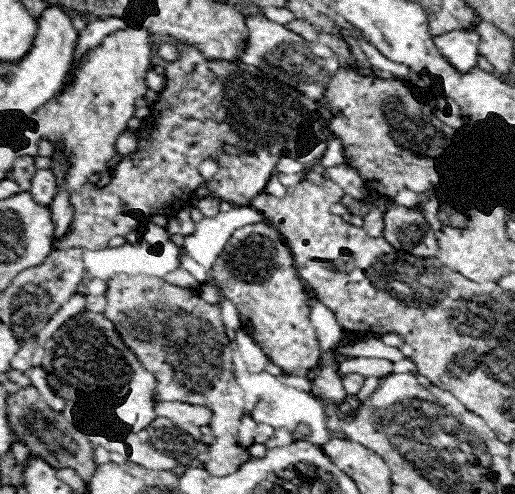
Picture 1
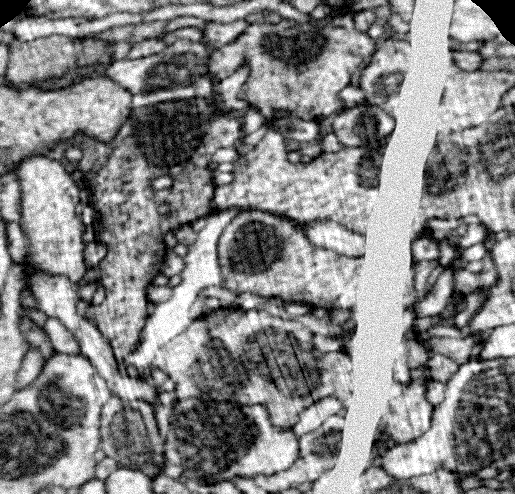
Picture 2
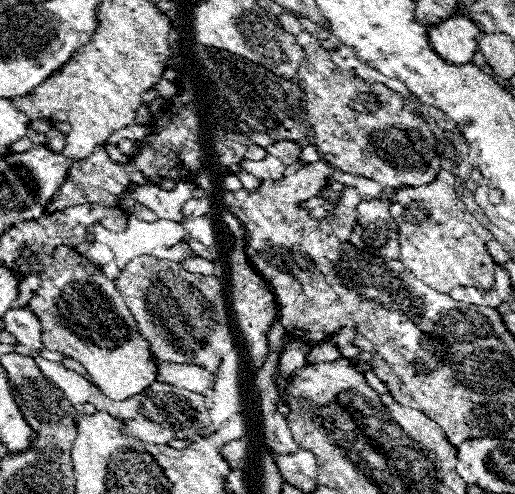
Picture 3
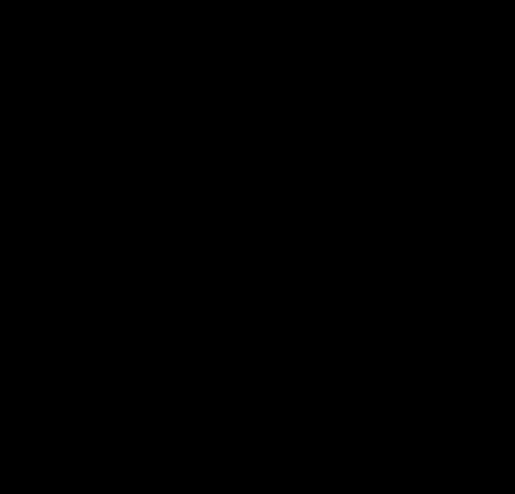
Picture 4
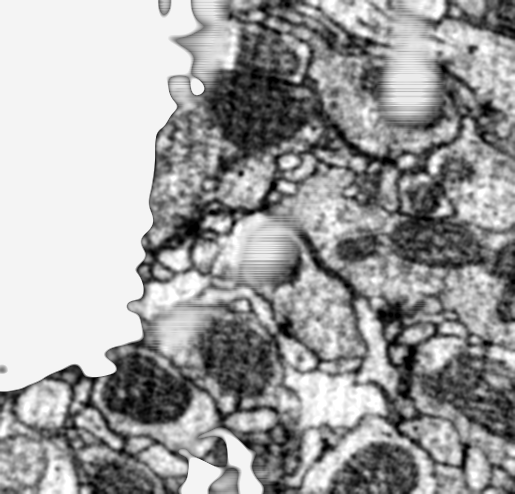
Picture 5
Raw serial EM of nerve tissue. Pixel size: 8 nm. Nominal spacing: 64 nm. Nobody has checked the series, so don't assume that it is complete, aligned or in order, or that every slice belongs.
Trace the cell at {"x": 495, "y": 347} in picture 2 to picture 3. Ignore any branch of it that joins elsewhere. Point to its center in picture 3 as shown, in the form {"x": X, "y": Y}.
{"x": 298, "y": 468}

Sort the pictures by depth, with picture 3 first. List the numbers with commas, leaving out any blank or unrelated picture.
3, 5, 1, 2

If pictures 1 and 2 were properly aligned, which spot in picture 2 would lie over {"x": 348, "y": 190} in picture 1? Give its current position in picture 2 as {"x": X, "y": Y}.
{"x": 289, "y": 133}

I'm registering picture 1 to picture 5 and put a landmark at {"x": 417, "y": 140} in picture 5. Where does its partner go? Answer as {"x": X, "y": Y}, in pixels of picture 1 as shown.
{"x": 419, "y": 174}

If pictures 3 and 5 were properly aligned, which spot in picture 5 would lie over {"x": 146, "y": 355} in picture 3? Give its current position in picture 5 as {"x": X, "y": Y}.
{"x": 216, "y": 405}

